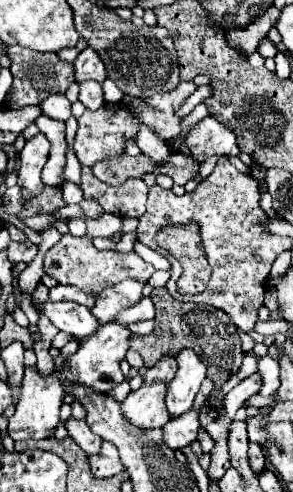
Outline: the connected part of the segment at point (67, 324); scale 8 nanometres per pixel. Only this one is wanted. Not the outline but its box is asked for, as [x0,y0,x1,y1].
[31,297,99,337]

